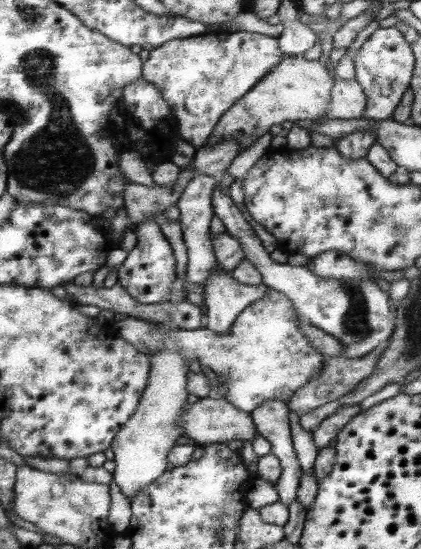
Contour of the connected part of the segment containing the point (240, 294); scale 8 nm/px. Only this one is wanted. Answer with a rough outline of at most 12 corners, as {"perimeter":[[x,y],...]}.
{"perimeter":[[217,266],[203,284],[207,324],[220,333],[265,285],[238,284]]}

